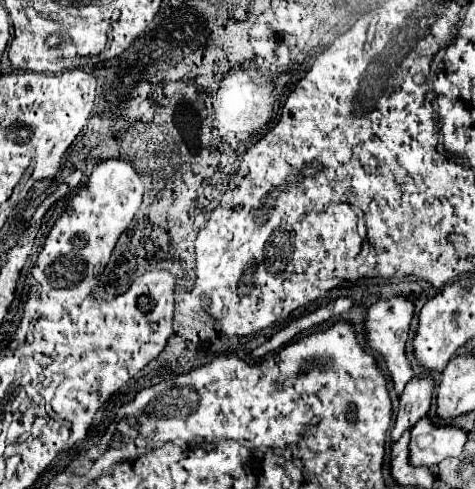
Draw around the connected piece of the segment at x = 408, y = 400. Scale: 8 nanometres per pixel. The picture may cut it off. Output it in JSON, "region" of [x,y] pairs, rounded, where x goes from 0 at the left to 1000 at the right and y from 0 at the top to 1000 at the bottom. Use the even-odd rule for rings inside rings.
{"region":[[[880,769],[867,773],[851,802],[842,806],[842,834],[834,851],[834,867],[825,875],[825,900],[838,900],[851,879],[863,879],[888,851],[901,847],[909,826],[909,802],[914,802],[914,769]]]}

